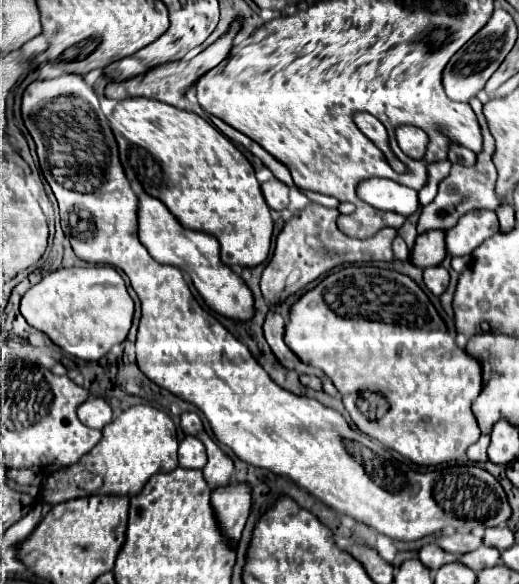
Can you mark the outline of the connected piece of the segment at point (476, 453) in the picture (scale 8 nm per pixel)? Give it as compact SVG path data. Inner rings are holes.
M482 435L480 441L474 443L474 445L468 449L468 459L470 459L470 461L482 461L482 463L486 463L486 461L488 461L488 453L486 453L488 443L490 443L490 437L488 437L488 435Z

